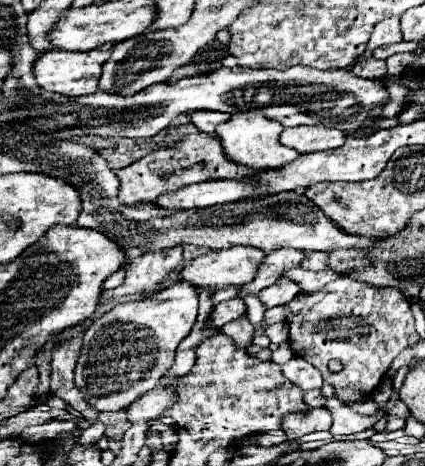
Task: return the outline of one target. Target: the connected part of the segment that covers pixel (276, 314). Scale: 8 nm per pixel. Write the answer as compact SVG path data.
M275 306L275 308L271 308L271 310L267 310L267 312L265 312L263 322L265 322L265 326L271 326L271 324L281 322L281 320L283 320L283 316L285 316L285 308L283 308L283 306Z

